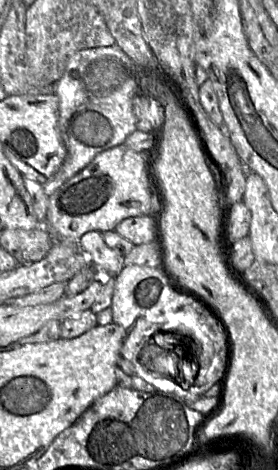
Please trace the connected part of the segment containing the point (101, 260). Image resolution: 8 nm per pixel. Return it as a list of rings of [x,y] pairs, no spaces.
[[[100,231],[85,233],[78,240],[78,245],[89,257],[97,272],[107,272],[117,276],[125,266],[124,256],[106,245]]]

